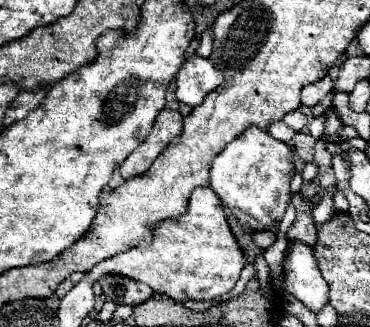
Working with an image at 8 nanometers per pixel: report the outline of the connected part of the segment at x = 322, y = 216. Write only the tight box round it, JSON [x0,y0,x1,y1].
[314,188,336,226]

